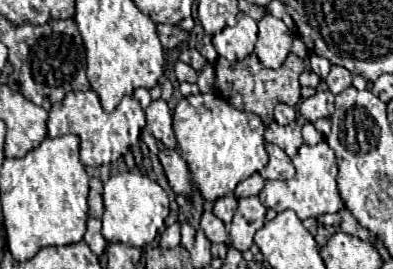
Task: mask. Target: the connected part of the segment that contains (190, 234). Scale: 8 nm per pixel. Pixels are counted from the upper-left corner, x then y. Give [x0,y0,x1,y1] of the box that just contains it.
[181,223,196,251]

